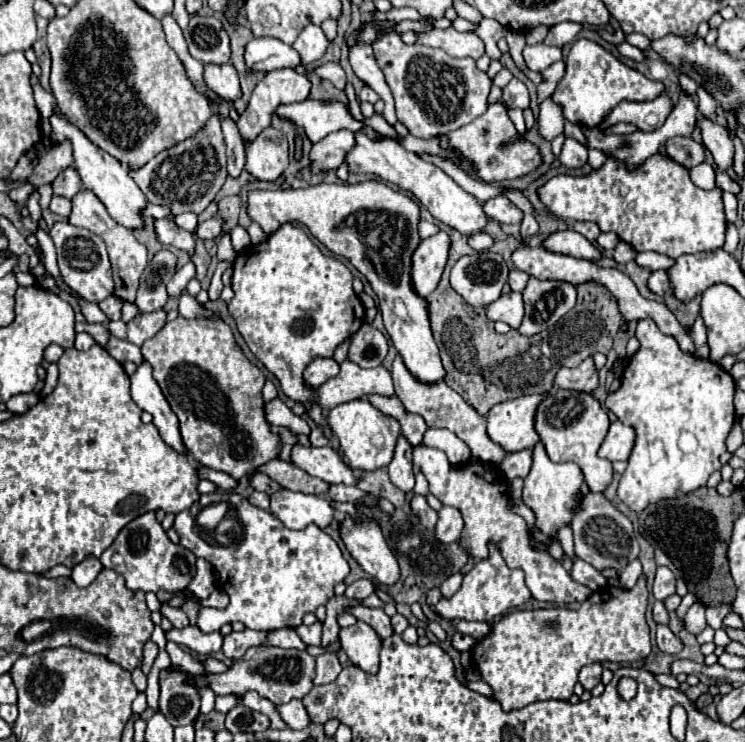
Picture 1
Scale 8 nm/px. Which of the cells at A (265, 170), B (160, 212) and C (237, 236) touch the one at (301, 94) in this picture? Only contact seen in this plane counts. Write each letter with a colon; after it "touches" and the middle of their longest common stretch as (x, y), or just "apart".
A: touches (260, 132)
B: apart
C: apart

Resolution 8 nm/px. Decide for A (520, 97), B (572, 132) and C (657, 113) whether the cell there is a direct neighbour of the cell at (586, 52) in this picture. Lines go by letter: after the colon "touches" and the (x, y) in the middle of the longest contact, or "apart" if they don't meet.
A: apart
B: touches (574, 123)
C: touches (631, 100)

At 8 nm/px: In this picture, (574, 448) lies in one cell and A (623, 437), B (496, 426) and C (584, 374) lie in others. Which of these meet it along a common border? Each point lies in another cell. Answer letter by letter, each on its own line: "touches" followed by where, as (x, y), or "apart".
A: touches (601, 444)
B: touches (535, 419)
C: touches (574, 390)

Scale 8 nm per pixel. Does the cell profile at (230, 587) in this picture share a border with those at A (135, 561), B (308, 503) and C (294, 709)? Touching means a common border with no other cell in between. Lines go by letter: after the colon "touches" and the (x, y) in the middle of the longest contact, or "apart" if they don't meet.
A: touches (188, 550)
B: touches (293, 528)
C: apart

